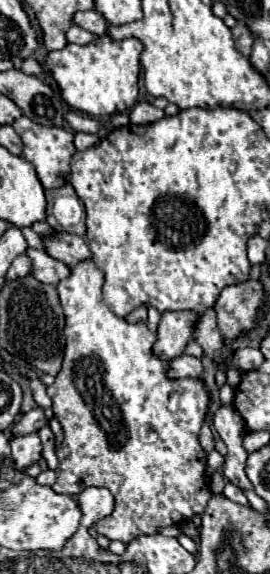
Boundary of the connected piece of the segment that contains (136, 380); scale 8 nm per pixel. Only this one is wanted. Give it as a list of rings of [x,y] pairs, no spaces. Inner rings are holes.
[[[84,259],[84,261],[76,263],[70,269],[70,275],[64,281],[60,281],[56,285],[56,291],[58,291],[58,297],[60,297],[60,305],[62,305],[64,315],[66,315],[66,327],[64,327],[66,349],[64,349],[62,369],[56,375],[56,381],[48,387],[48,395],[52,399],[54,417],[60,421],[60,425],[64,429],[64,443],[62,443],[60,449],[56,449],[56,455],[60,459],[60,465],[56,469],[58,479],[52,485],[52,489],[56,493],[62,493],[62,495],[76,495],[76,493],[84,491],[86,487],[106,487],[114,495],[116,507],[114,507],[114,511],[108,517],[104,517],[104,519],[100,519],[96,523],[96,531],[98,531],[98,535],[104,535],[110,541],[112,539],[118,539],[122,543],[130,543],[138,535],[150,535],[150,533],[156,533],[158,527],[172,527],[172,525],[178,525],[182,521],[192,519],[196,513],[200,513],[200,515],[204,513],[206,503],[210,499],[210,479],[204,477],[206,453],[204,453],[204,449],[198,443],[198,433],[202,429],[202,423],[204,423],[204,417],[206,417],[206,411],[208,411],[208,387],[206,387],[206,383],[202,379],[192,379],[192,377],[186,377],[186,379],[168,379],[166,377],[168,361],[156,359],[152,355],[152,345],[156,343],[156,333],[152,333],[148,329],[146,321],[130,323],[124,317],[116,317],[108,309],[108,305],[104,303],[104,299],[102,299],[102,281],[104,281],[104,273],[96,267],[96,263],[92,259]]]

